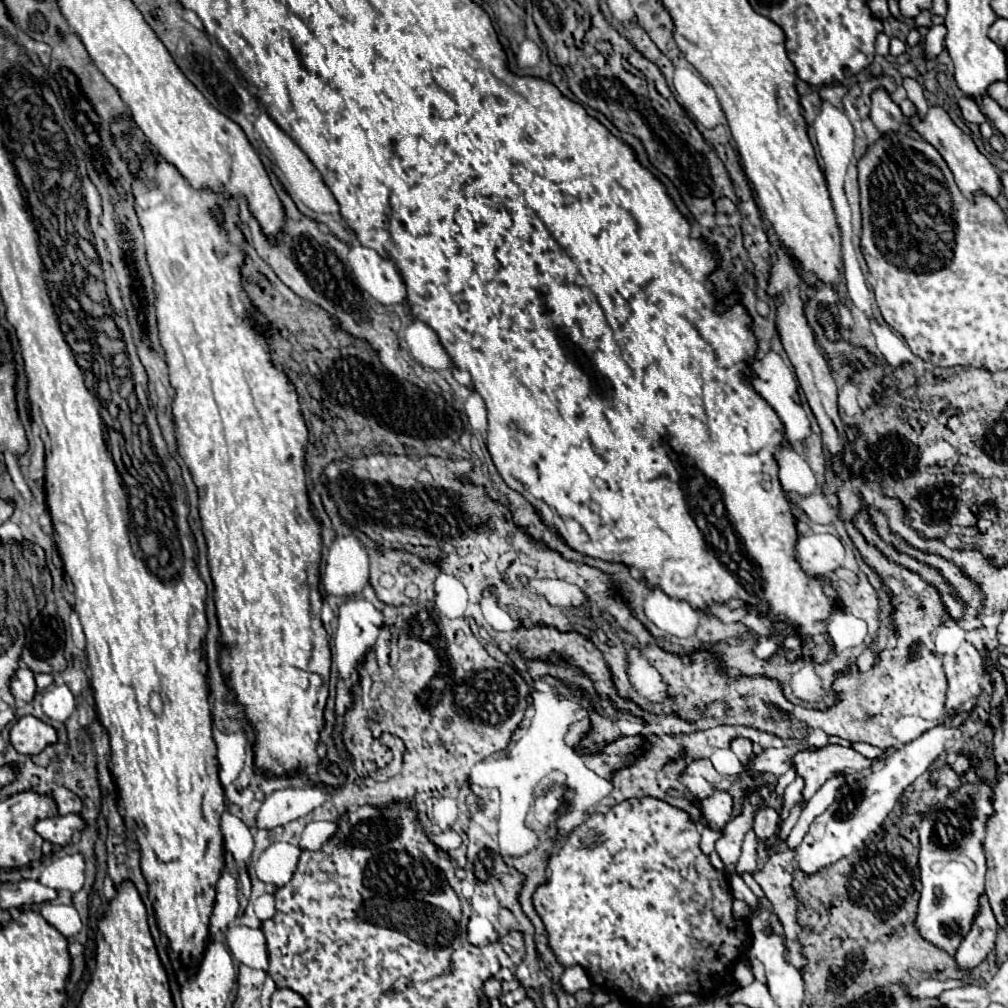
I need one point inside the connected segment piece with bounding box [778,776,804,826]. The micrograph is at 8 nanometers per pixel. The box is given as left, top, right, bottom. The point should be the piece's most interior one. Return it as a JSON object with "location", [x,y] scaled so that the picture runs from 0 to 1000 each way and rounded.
{"location":[787,789]}

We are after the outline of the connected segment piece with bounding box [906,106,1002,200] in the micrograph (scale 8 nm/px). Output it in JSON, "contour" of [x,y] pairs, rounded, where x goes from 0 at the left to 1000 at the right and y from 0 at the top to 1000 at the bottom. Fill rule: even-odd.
{"contour":[[[921,107],[921,113],[917,119],[913,119],[911,115],[907,115],[905,119],[899,119],[903,121],[903,125],[915,133],[915,137],[919,141],[923,141],[933,153],[935,157],[938,159],[938,163],[942,165],[946,177],[948,177],[948,183],[952,185],[954,192],[958,192],[958,196],[966,196],[968,190],[976,190],[978,194],[982,196],[990,196],[990,192],[994,192],[994,179],[992,179],[992,173],[990,169],[980,161],[980,157],[976,153],[970,151],[968,143],[962,139],[962,135],[958,135],[944,119],[942,115],[935,109],[935,107]],[[972,175],[972,177],[970,177]]]}

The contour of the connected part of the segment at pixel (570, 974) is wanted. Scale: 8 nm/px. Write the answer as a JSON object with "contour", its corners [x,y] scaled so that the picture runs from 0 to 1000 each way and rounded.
{"contour":[[[563,958],[558,966],[558,980],[565,986],[577,982],[577,980],[585,980],[587,972],[581,966],[581,962],[577,962],[577,958]]]}

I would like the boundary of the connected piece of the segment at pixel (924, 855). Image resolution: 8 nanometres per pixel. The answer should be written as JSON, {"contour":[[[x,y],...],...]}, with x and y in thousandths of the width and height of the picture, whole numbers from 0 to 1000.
{"contour":[[[966,774],[954,778],[938,794],[929,796],[915,812],[913,829],[913,895],[909,907],[911,927],[946,948],[954,931],[962,925],[972,903],[972,889],[978,881],[978,815],[986,810],[986,780],[980,774]]]}

